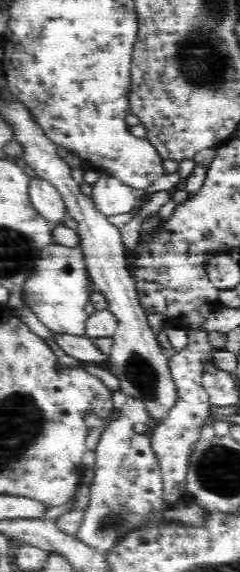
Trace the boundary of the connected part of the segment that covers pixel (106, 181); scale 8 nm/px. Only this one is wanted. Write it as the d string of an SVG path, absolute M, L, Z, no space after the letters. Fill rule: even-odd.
M99 172L98 181L92 184L89 197L93 209L104 217L133 212L138 200L133 189L103 172Z

